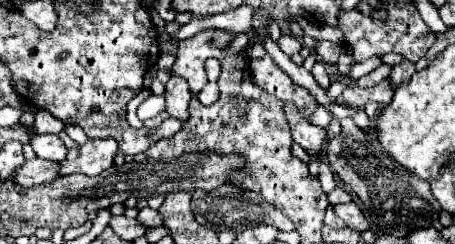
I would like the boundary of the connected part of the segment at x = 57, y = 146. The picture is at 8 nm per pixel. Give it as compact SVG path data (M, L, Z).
M38 134L34 140L30 140L30 146L34 148L38 158L60 162L66 158L66 146L56 134Z

